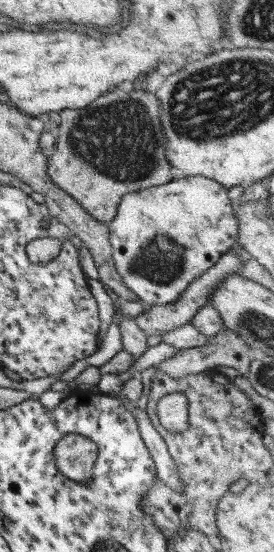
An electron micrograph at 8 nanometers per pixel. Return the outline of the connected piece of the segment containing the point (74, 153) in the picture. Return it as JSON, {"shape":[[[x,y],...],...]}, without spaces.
{"shape":[[[113,87],[87,107],[60,111],[55,150],[47,157],[47,175],[101,223],[113,221],[126,193],[163,185],[178,176],[165,155],[157,99],[142,88],[124,91]]]}

